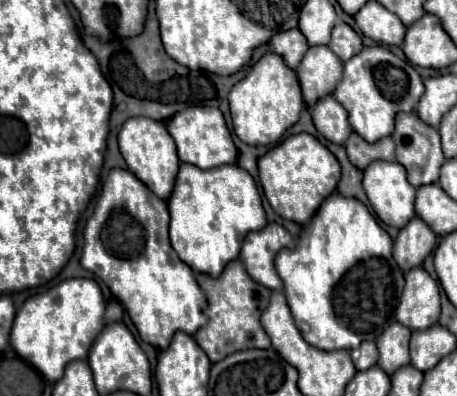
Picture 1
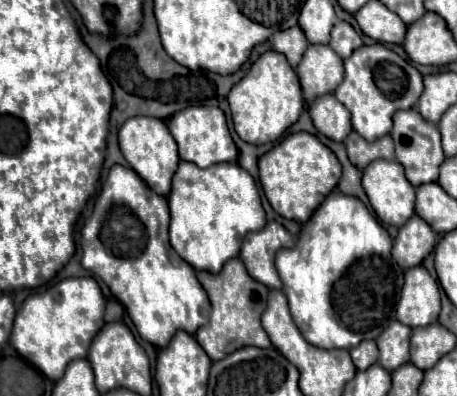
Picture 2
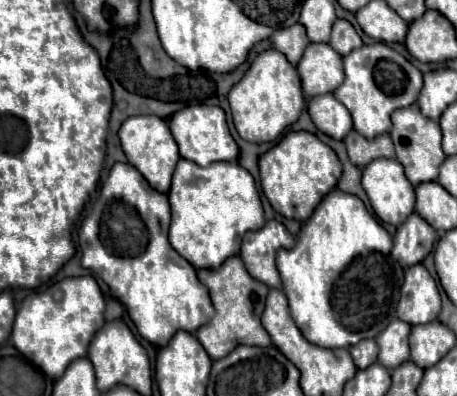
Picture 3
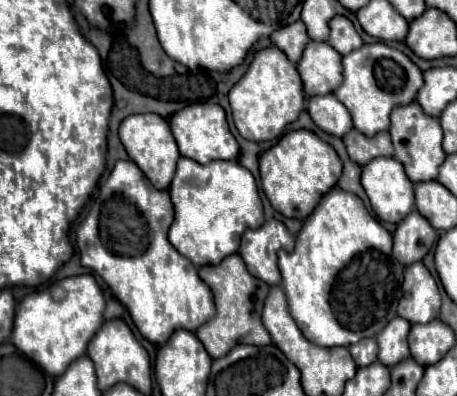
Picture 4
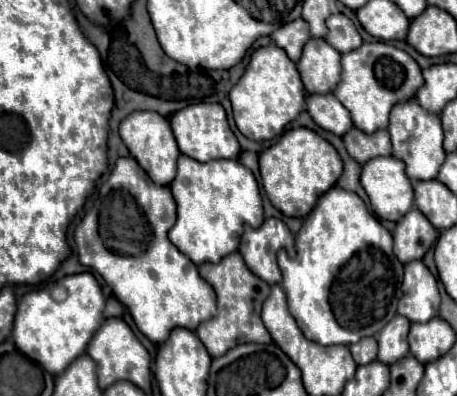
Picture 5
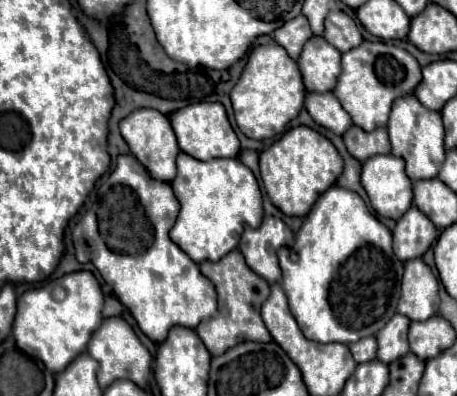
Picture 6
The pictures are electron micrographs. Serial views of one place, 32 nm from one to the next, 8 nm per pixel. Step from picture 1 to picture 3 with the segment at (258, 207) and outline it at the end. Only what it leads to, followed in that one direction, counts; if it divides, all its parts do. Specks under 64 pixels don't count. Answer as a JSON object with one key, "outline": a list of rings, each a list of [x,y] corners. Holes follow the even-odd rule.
{"outline":[[[180,158],[168,198],[172,206],[170,244],[194,268],[218,268],[226,258],[238,254],[246,230],[264,226],[256,182],[238,162],[212,162],[204,168]]]}

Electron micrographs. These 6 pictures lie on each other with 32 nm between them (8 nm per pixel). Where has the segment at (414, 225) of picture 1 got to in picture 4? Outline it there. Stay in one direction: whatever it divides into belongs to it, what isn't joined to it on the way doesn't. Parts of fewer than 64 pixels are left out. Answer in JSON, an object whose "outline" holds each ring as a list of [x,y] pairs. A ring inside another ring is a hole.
{"outline":[[[412,210],[394,232],[394,256],[402,266],[422,260],[432,244],[436,242],[436,230],[420,216],[420,212]]]}

